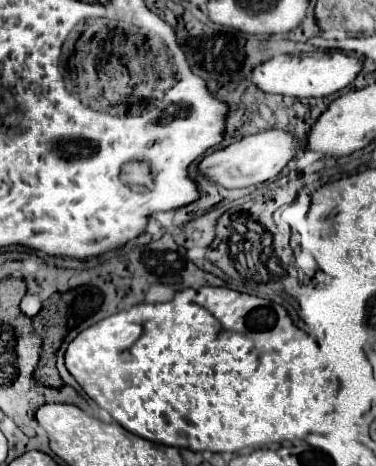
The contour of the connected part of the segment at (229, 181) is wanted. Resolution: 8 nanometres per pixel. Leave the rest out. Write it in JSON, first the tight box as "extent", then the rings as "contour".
{"extent":[199,128,297,188],"contour":[[[269,128],[263,132],[257,132],[253,136],[245,136],[241,142],[235,142],[223,150],[217,150],[203,158],[199,164],[201,174],[211,178],[213,182],[225,186],[225,188],[245,188],[253,184],[261,184],[269,178],[279,176],[279,172],[289,164],[289,160],[297,154],[297,138],[283,128]]]}

